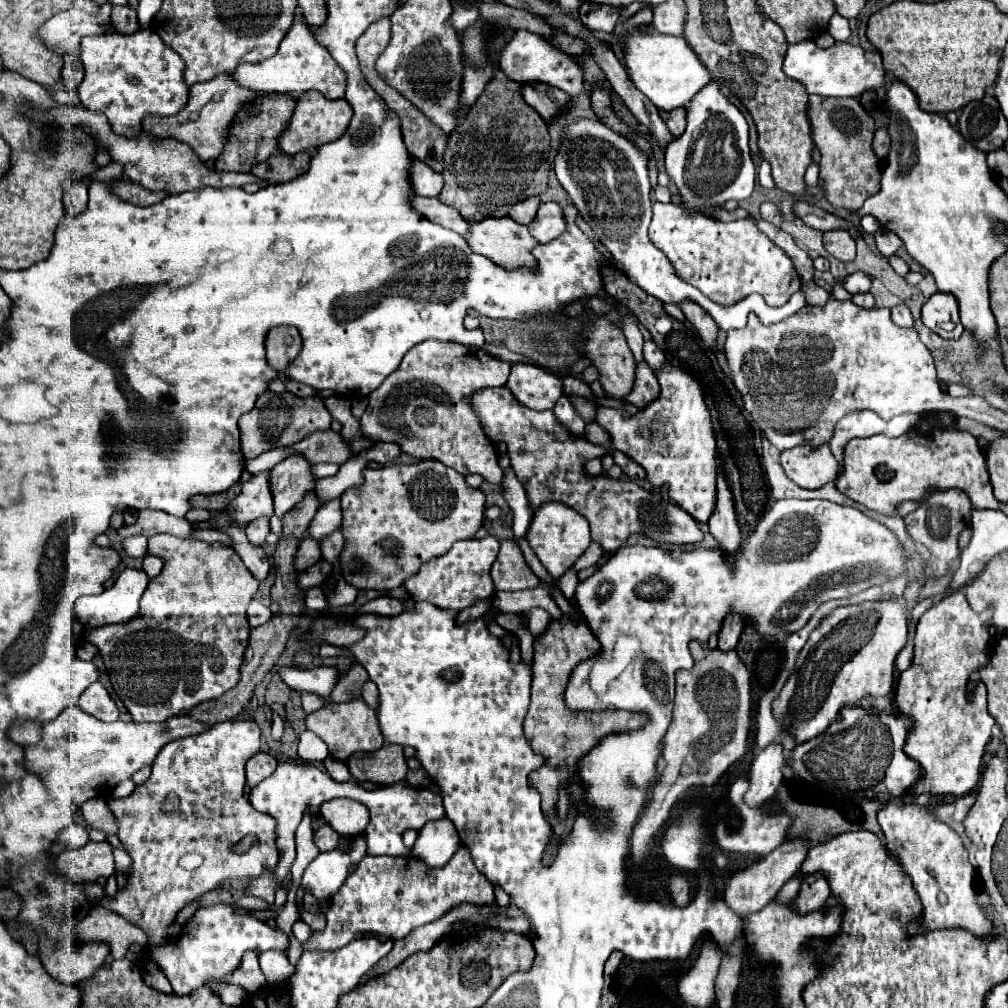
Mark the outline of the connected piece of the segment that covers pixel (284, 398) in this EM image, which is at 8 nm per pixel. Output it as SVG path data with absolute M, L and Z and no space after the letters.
M265 391L257 397L255 407L239 419L243 457L253 459L263 451L269 451L275 447L289 447L293 443L299 443L309 433L327 429L331 425L331 421L333 421L333 417L331 417L329 409L325 407L323 397L307 397L307 401L305 401L305 399L295 397L289 391L285 391L281 395Z

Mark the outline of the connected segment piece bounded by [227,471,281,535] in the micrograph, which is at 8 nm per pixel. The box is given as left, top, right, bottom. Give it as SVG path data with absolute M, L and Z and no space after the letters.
M269 471L257 473L257 475L253 475L251 481L243 483L243 491L229 503L227 509L229 509L229 517L235 525L249 525L249 521L267 517L271 523L271 531L281 535L281 519L273 513L273 499L271 499L271 491L269 491Z

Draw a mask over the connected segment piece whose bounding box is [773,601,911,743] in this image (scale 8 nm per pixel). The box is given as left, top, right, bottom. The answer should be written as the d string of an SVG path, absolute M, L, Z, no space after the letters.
M881 601L881 603L863 603L857 607L839 607L829 615L821 625L809 635L805 647L801 649L795 665L795 673L789 677L781 695L773 701L773 713L783 721L785 729L789 729L799 743L809 737L817 737L823 733L831 721L839 719L839 711L845 705L857 705L863 697L883 697L891 695L895 683L895 657L907 643L907 621L905 613L911 609L909 603L901 605L897 601Z

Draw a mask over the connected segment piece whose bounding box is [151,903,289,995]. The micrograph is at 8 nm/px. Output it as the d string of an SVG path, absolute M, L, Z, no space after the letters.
M219 903L213 907L197 909L197 913L183 927L181 947L167 943L165 947L159 947L151 953L151 961L161 967L177 995L187 995L191 989L201 987L207 979L221 979L229 975L241 963L241 957L247 949L261 953L267 949L285 951L287 947L289 937L279 927L271 927L247 913L237 913L231 905Z

